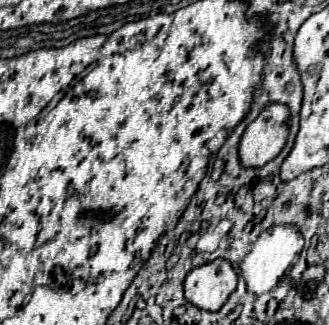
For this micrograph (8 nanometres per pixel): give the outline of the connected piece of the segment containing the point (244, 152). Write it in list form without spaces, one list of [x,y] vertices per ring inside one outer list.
[[[283,104],[267,106],[255,122],[251,122],[239,144],[239,158],[245,168],[261,168],[281,154],[289,136],[289,110]]]

